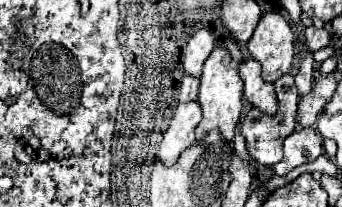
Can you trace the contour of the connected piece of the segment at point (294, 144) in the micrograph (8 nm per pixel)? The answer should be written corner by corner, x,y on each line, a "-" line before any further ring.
314,127
296,129
292,135
284,139
282,147
284,147
284,157
280,163
272,167
276,175
286,175
294,167
314,161
322,153
322,137
316,133

